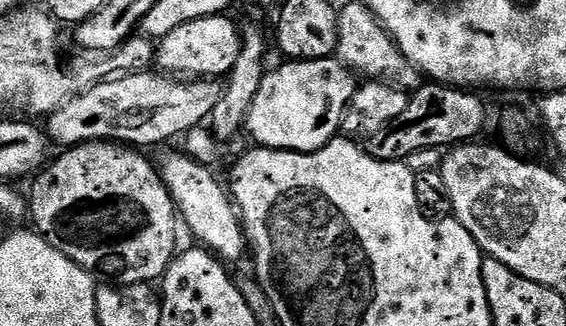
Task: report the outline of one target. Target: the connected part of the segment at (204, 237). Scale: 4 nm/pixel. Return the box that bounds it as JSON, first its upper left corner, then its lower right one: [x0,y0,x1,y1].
[154,153,248,263]

